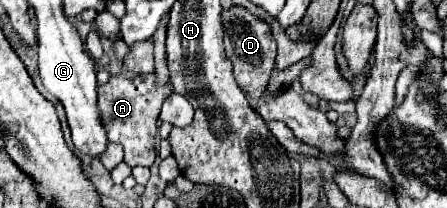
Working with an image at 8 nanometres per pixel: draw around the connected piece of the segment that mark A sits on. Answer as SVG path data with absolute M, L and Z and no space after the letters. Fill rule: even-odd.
M112 75L108 83L98 87L98 109L102 115L102 125L108 133L108 141L120 143L126 153L126 165L150 167L156 159L156 121L160 115L160 105L170 95L170 83L164 87L156 87L156 75L140 75L132 79L120 79L120 75Z

